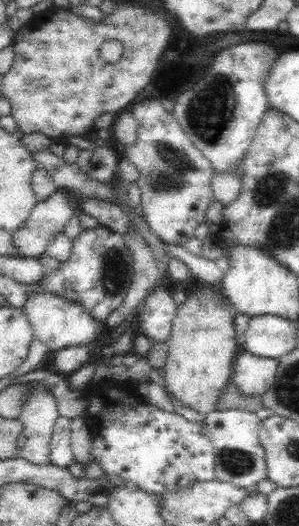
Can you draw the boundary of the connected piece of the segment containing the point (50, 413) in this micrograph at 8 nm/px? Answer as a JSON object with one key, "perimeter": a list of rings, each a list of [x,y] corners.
{"perimeter":[[[28,380],[29,392],[22,404],[22,413],[17,419],[23,424],[26,436],[24,447],[19,449],[22,458],[34,464],[50,464],[49,443],[53,427],[58,419],[56,396],[46,388],[46,384]]]}

